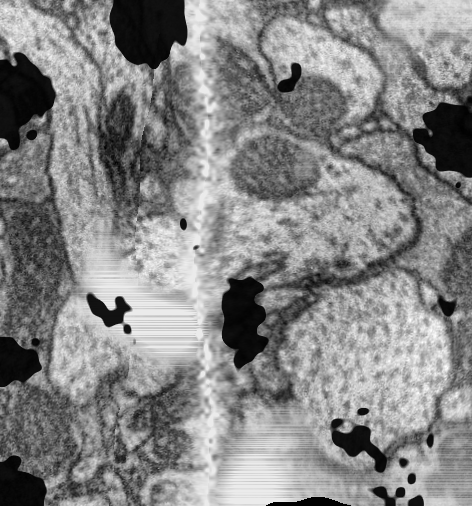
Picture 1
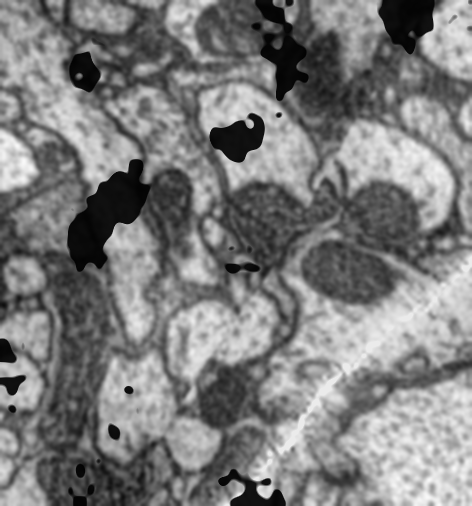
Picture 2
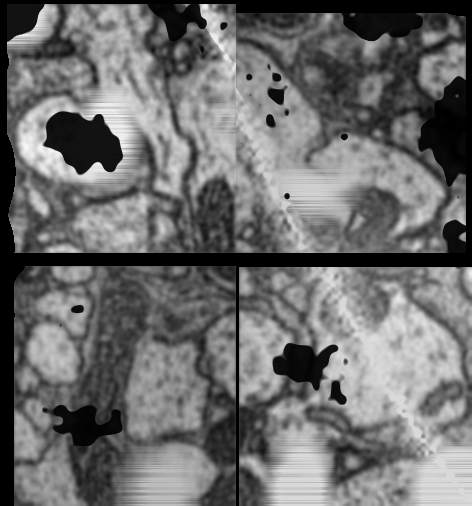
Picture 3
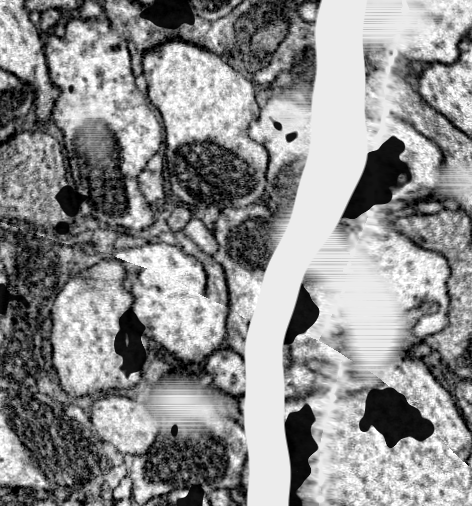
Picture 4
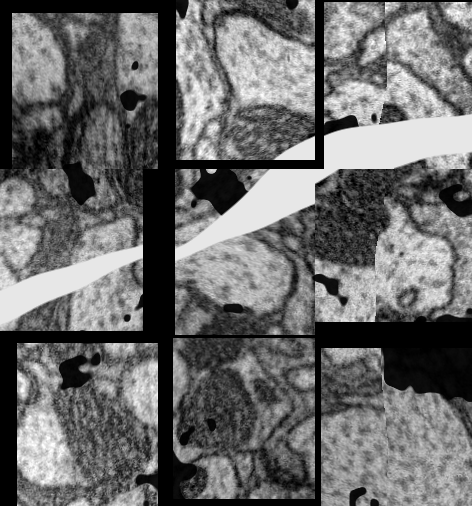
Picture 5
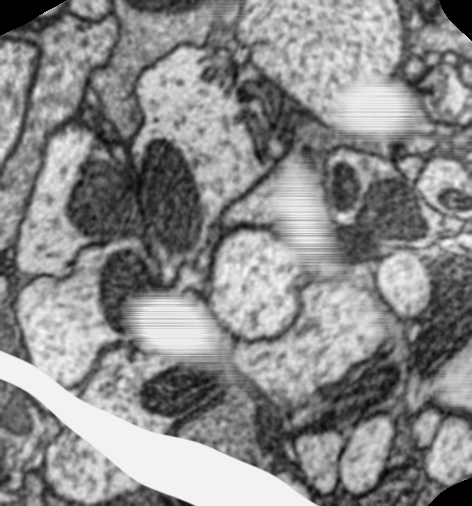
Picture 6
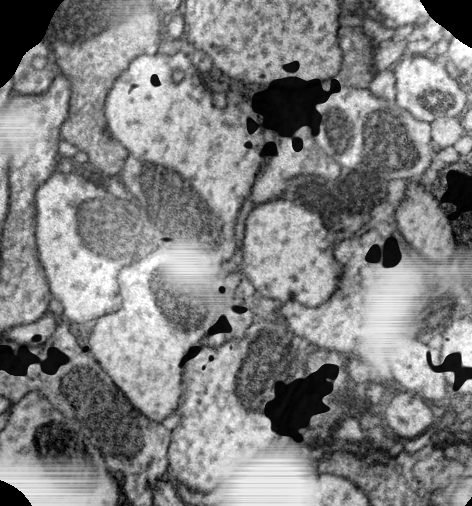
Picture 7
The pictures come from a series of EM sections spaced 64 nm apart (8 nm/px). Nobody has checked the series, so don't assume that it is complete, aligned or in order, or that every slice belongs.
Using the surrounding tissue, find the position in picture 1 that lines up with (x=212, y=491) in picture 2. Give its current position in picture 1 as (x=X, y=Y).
(x=159, y=413)

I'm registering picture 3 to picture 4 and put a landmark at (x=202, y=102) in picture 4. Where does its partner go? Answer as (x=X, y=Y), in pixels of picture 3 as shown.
(x=284, y=161)

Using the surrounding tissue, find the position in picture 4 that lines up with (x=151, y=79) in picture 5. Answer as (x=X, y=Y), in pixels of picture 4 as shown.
(x=88, y=111)

